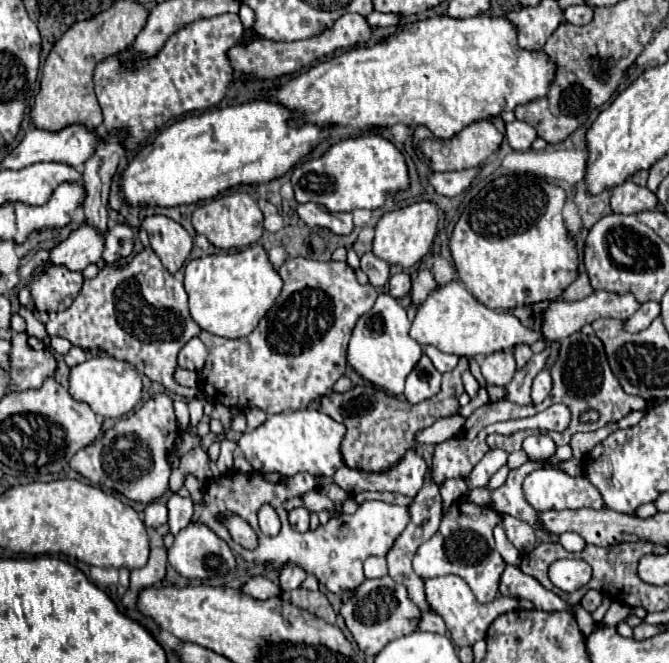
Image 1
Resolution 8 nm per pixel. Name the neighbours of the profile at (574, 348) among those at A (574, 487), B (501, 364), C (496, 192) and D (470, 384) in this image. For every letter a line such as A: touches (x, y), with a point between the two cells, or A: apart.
A: apart
B: apart
C: apart
D: apart

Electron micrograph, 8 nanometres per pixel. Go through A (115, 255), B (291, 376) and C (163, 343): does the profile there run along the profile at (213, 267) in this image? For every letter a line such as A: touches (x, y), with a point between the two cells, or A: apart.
A: apart
B: touches (259, 319)
C: touches (188, 306)

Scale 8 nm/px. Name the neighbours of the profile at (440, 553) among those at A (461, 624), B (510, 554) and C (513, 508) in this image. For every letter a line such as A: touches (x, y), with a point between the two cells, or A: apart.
A: touches (467, 586)
B: touches (495, 544)
C: touches (482, 504)

